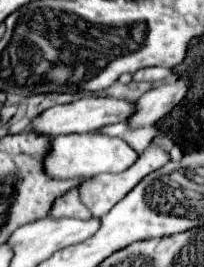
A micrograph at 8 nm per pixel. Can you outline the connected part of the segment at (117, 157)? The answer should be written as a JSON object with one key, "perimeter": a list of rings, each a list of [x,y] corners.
{"perimeter":[[[96,133],[58,135],[58,137],[52,137],[50,149],[44,155],[42,167],[44,167],[44,173],[52,179],[88,179],[100,173],[120,173],[128,165],[132,165],[136,159],[138,159],[136,151],[132,151],[132,147],[120,137],[108,137],[108,135],[96,135]]]}

